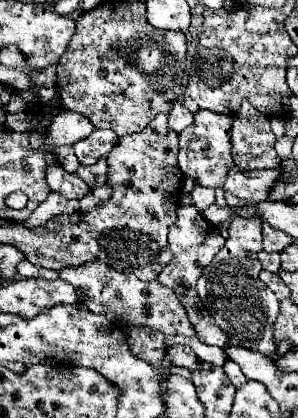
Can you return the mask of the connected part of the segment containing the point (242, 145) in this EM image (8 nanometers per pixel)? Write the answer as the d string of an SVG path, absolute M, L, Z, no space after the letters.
M243 100L231 126L233 164L243 172L277 168L281 158L277 156L273 144L275 134L271 132L269 118Z

